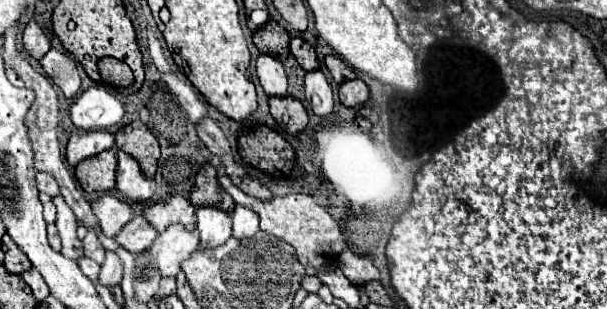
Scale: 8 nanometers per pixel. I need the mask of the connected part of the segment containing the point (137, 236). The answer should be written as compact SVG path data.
M134 216L132 222L128 222L118 234L116 234L116 242L120 246L124 246L130 254L140 254L144 252L150 242L154 242L154 238L158 236L158 232L146 222L144 216Z

